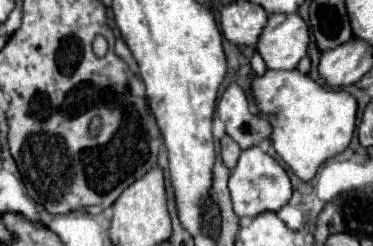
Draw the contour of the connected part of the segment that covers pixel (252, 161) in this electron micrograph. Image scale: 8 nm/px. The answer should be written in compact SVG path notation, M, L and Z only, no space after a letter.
M252 146L240 154L240 160L230 174L228 188L230 188L234 212L240 218L252 218L266 210L278 212L292 196L292 184L286 170L270 154L262 152L258 146Z

